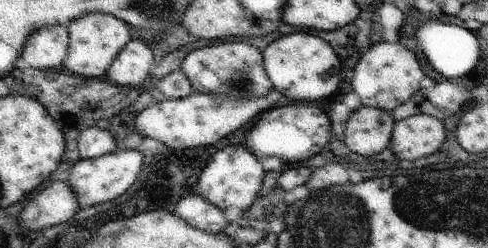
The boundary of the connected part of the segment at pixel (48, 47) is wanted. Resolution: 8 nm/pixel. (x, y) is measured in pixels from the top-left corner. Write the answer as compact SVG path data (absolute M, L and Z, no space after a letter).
M47 26L29 34L21 57L31 68L40 70L62 69L67 55L68 27Z

